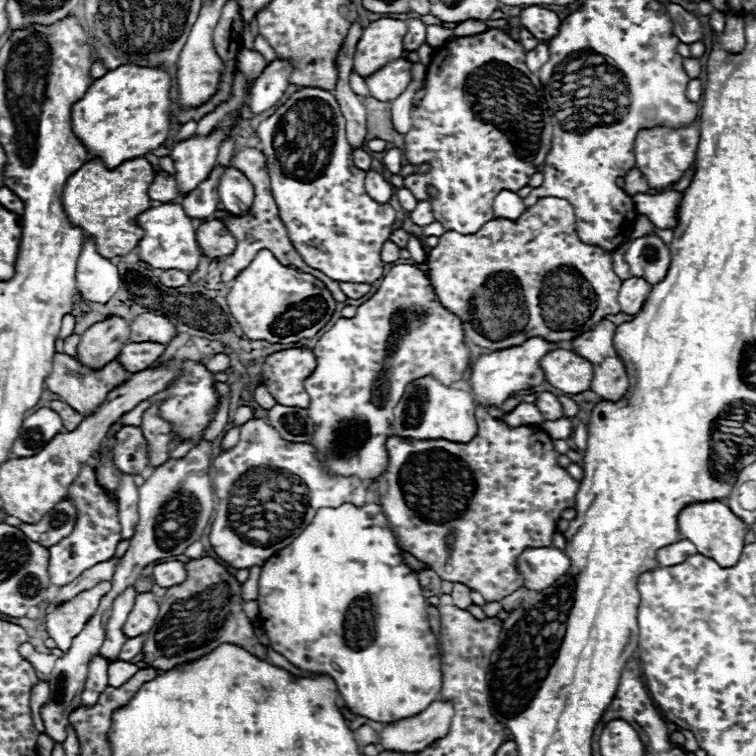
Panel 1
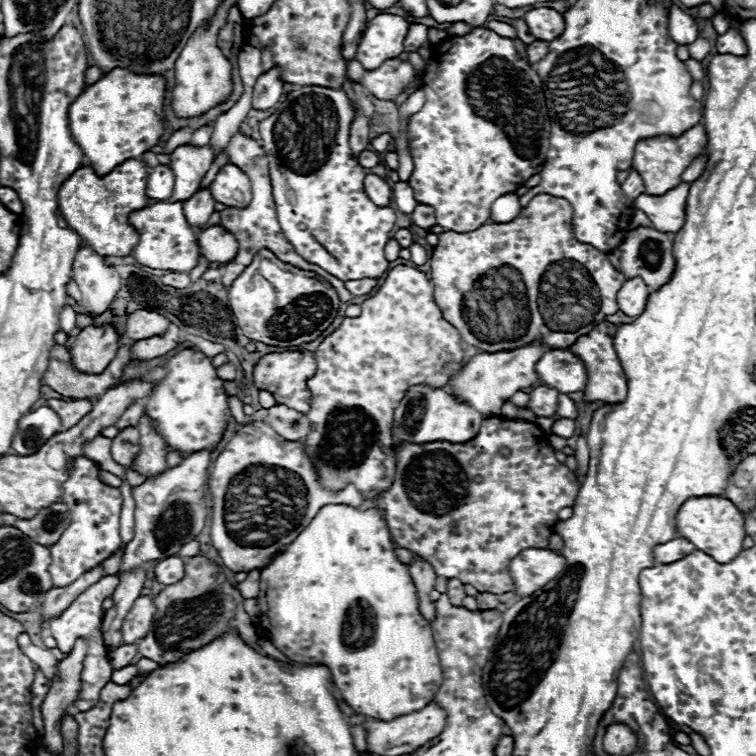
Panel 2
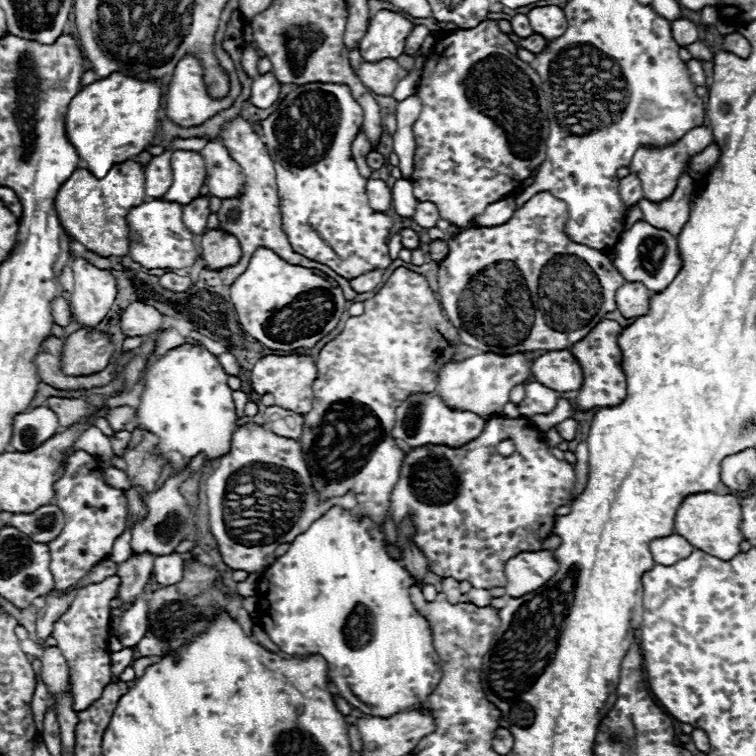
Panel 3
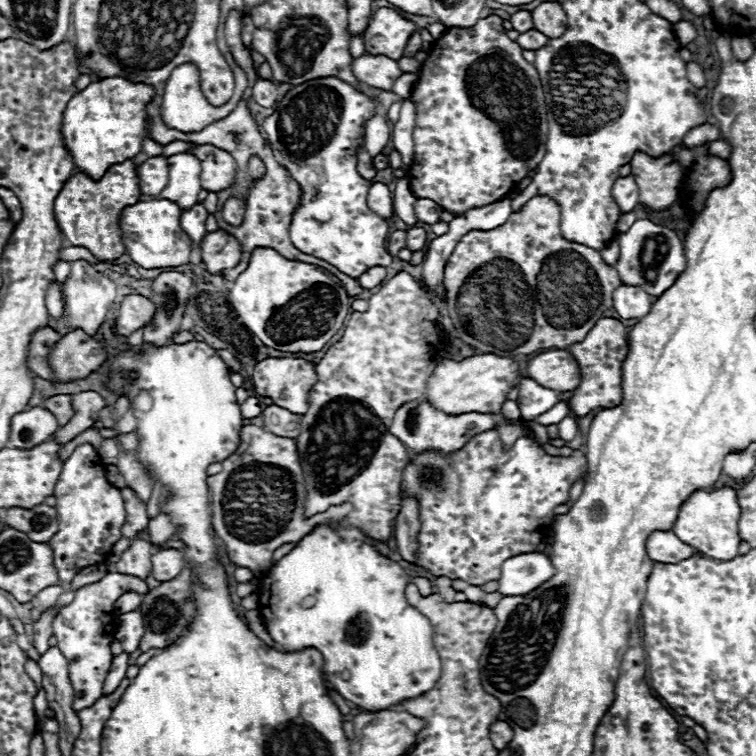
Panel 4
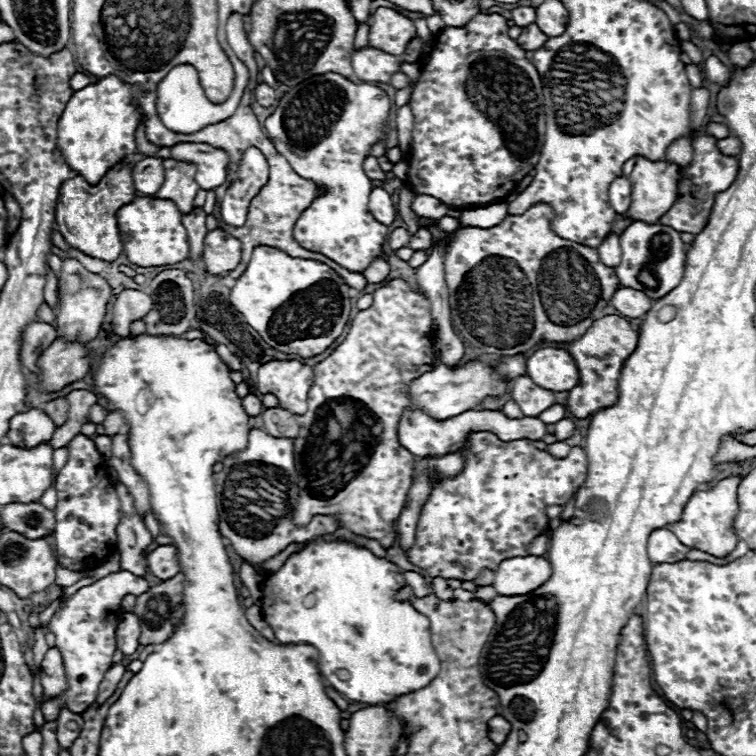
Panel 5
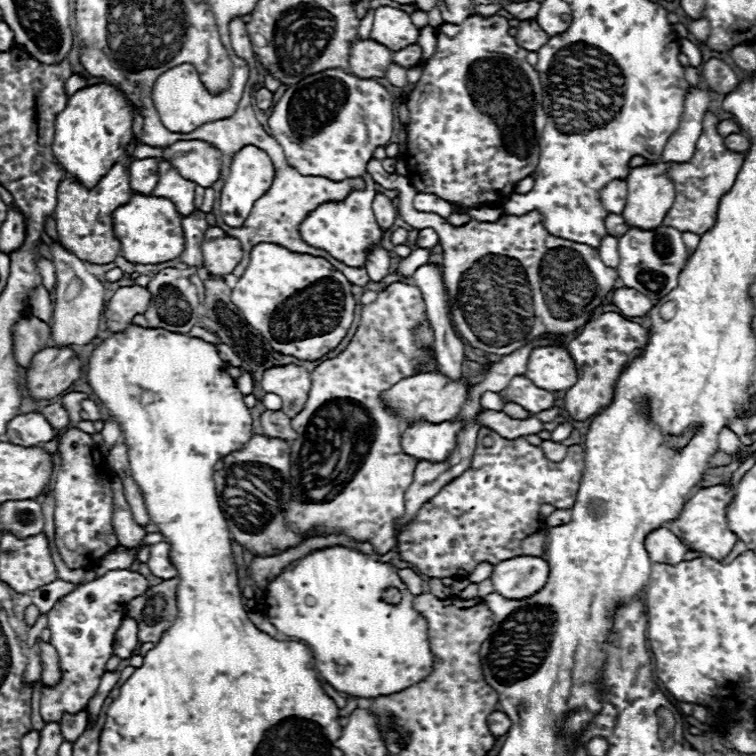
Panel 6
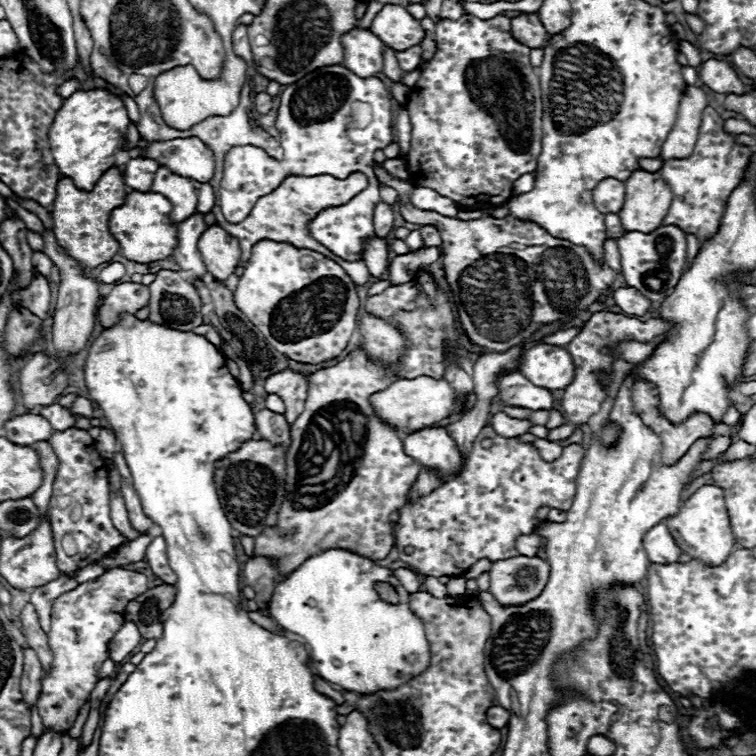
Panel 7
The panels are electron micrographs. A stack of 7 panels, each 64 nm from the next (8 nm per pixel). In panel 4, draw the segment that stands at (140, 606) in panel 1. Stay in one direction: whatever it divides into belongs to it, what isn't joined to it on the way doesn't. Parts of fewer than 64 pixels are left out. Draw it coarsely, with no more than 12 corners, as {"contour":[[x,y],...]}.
{"contour":[[140,608],[118,616],[114,638],[124,652],[138,650],[144,636]]}

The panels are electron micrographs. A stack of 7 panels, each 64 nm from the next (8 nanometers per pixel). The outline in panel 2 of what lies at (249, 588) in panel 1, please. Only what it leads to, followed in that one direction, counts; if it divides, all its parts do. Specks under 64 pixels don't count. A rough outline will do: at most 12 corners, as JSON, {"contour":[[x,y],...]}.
{"contour":[[248,572],[248,578],[238,584],[244,598],[258,596],[260,572]]}

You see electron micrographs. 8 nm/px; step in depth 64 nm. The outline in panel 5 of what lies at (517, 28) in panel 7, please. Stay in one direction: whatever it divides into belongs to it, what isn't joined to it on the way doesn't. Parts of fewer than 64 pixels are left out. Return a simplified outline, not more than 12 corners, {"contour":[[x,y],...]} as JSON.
{"contour":[[536,24],[522,30],[516,42],[524,50],[542,48],[548,36]]}

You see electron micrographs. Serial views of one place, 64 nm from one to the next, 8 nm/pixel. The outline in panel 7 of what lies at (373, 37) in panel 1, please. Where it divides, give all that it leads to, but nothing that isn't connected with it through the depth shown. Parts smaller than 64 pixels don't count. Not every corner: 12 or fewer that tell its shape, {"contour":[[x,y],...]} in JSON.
{"contour":[[386,4],[370,30],[392,50],[416,46],[424,30],[402,6]]}

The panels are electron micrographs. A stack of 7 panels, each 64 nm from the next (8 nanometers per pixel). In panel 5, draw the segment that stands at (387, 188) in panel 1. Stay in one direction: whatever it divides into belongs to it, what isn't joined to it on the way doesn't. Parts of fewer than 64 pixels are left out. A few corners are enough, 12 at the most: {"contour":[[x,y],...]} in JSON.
{"contour":[[372,188],[368,206],[376,220],[392,224],[396,216],[392,196]]}

